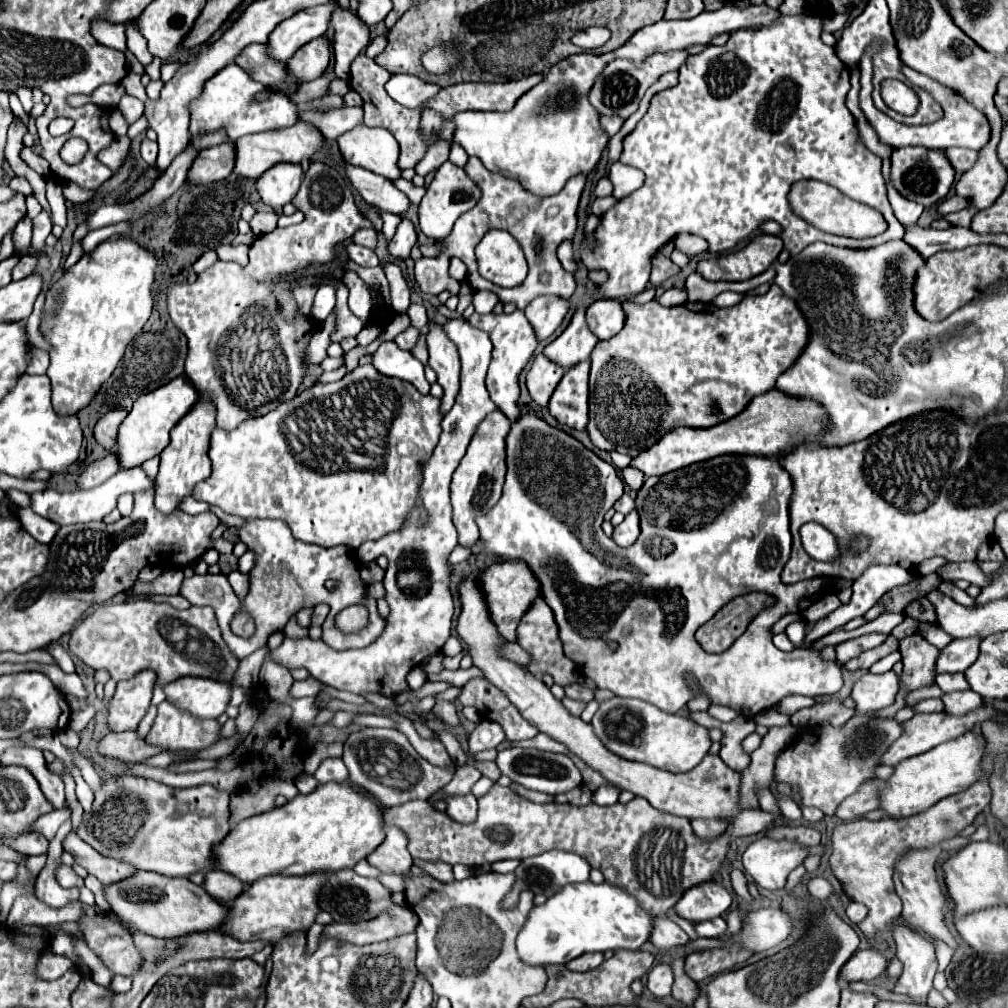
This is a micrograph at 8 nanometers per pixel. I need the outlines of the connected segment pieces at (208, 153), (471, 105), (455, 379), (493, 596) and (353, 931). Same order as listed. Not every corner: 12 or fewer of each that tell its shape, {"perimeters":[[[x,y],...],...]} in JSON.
{"perimeters":[[[235,144],[211,146],[195,158],[193,184],[219,182],[235,168]],[[543,74],[443,88],[427,108],[443,116],[433,140],[453,140],[453,116],[511,110]],[[439,324],[427,334],[429,366],[443,388],[441,416],[459,394],[459,354]],[[525,562],[481,572],[491,620],[517,642],[519,618],[541,598]],[[393,906],[379,918],[329,924],[323,936],[373,944],[415,932],[417,914]]]}

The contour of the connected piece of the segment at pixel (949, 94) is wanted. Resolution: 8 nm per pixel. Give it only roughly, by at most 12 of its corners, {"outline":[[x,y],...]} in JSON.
{"outline":[[859,65],[859,108],[889,148],[963,146],[981,150],[989,122],[961,94],[927,80],[943,118],[895,122],[875,108],[873,65]]}

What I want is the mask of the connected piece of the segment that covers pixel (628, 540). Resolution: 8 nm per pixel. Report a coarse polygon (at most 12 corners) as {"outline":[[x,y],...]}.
{"outline":[[637,510],[613,530],[617,546],[631,546],[639,536]]}

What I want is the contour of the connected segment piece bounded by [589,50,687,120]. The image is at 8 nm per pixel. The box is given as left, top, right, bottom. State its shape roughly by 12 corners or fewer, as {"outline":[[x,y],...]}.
{"outline":[[687,52],[653,54],[641,64],[613,60],[595,80],[589,102],[627,120],[645,90],[679,70]]}

